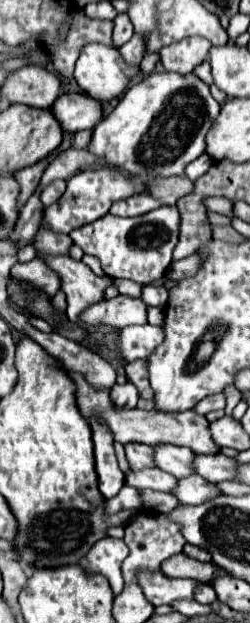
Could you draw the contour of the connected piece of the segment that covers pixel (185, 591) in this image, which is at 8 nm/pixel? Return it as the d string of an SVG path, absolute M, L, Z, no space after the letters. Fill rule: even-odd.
M141 571L137 577L153 606L173 604L175 600L193 600L199 586L199 580L171 580L161 572Z

